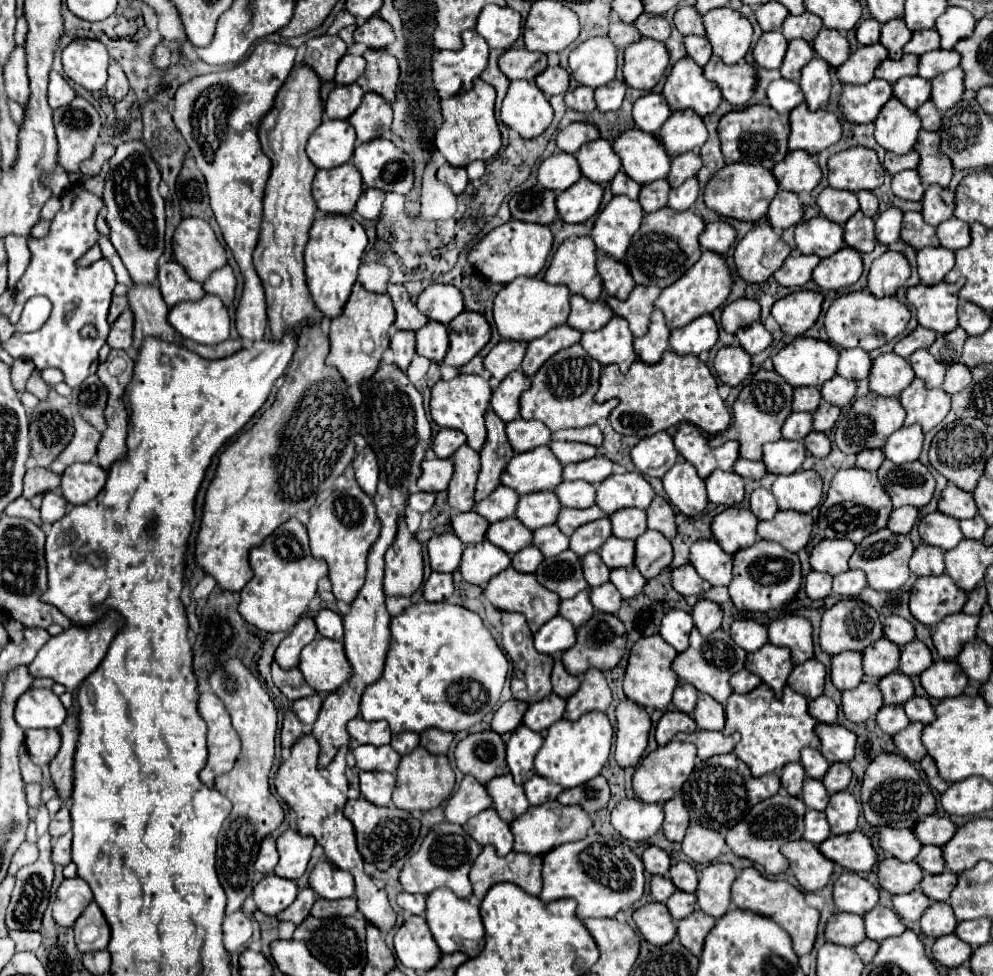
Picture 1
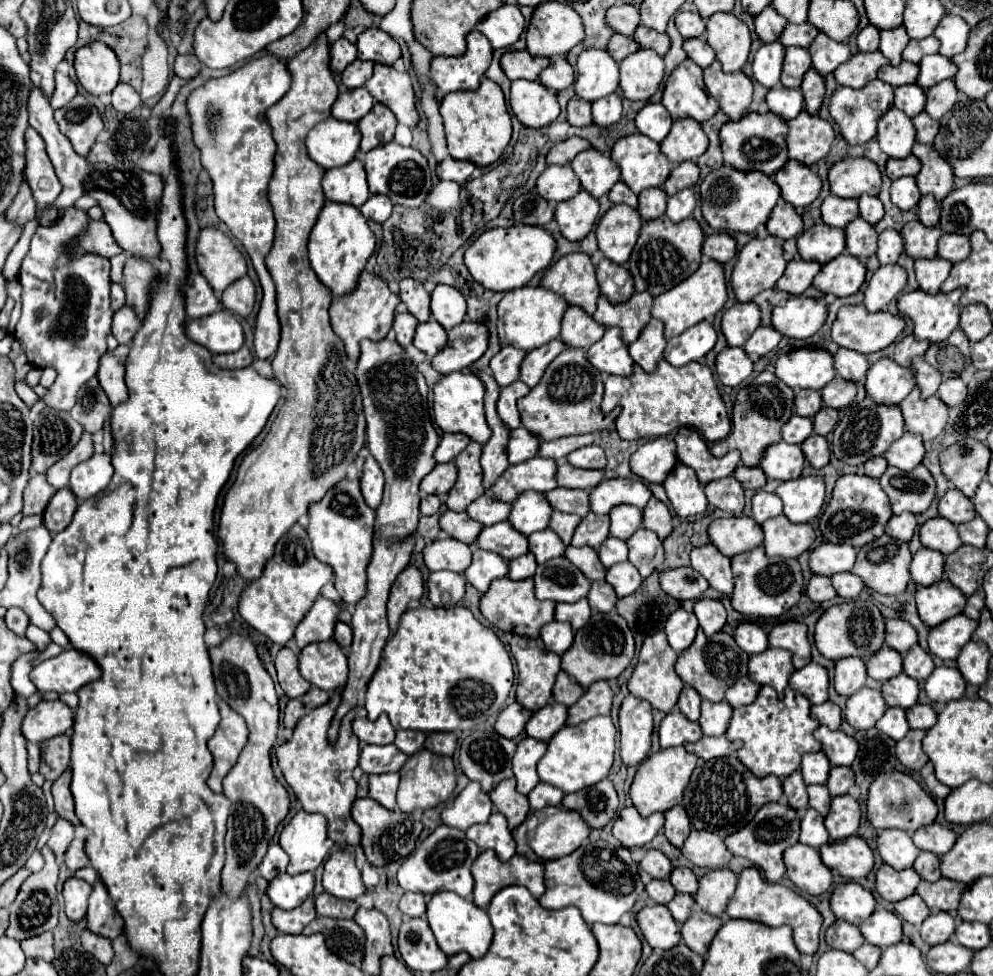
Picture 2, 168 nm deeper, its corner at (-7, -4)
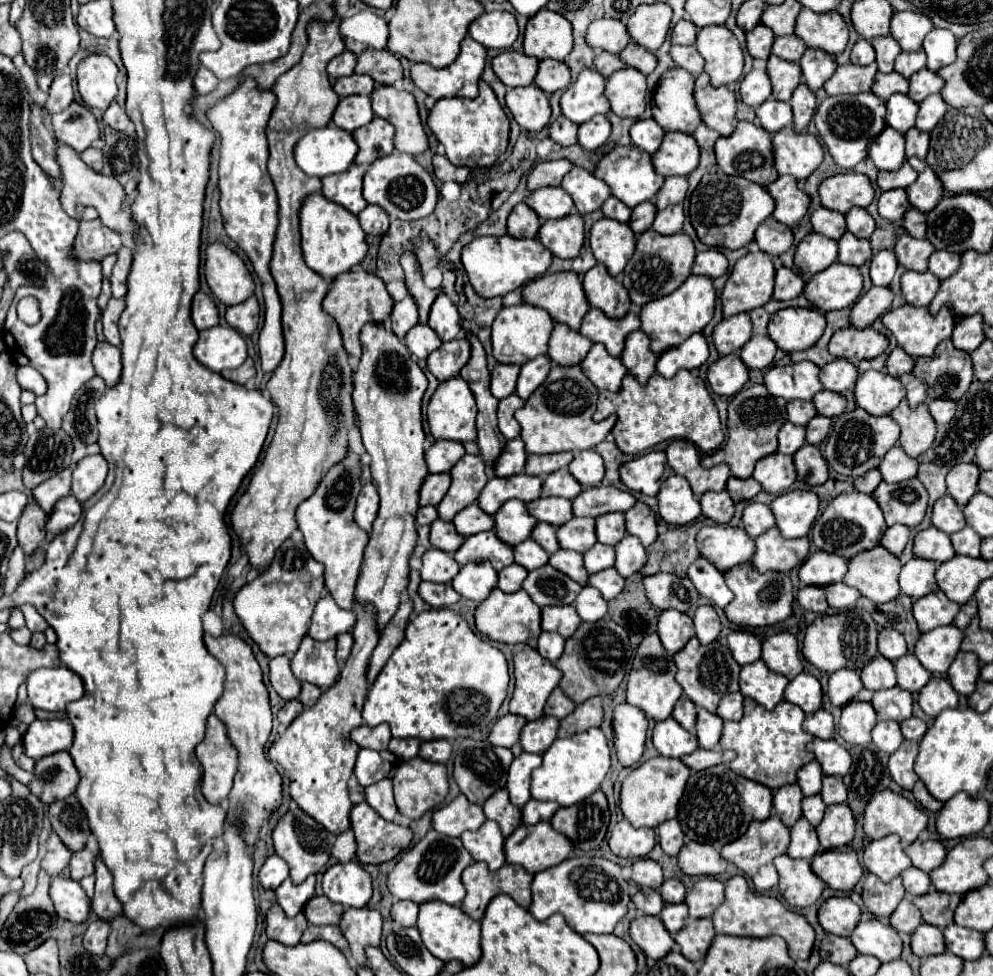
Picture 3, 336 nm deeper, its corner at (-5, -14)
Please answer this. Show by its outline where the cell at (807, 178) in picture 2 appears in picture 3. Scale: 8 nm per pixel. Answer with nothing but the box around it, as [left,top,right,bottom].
[767,176,809,226]

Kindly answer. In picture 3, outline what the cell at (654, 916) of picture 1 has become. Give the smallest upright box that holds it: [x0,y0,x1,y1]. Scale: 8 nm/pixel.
[629,916,675,960]

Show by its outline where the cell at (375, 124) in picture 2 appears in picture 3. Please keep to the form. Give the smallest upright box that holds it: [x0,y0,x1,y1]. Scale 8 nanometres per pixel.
[353,118,395,164]

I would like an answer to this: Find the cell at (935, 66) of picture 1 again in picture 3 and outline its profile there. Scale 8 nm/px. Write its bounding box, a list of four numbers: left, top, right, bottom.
[907,68,945,102]

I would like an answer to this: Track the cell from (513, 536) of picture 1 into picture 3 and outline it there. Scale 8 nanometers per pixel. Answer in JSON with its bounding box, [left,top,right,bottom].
[453,532,513,570]

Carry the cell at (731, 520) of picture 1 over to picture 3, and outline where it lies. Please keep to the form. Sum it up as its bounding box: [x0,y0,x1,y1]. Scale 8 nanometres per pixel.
[697,526,755,572]

